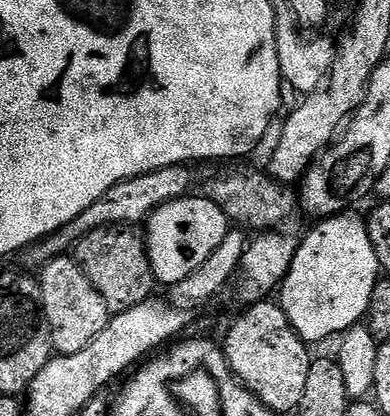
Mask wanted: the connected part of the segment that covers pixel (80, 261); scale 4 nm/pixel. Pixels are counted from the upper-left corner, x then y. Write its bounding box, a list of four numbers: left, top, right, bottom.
[75,225,155,314]

